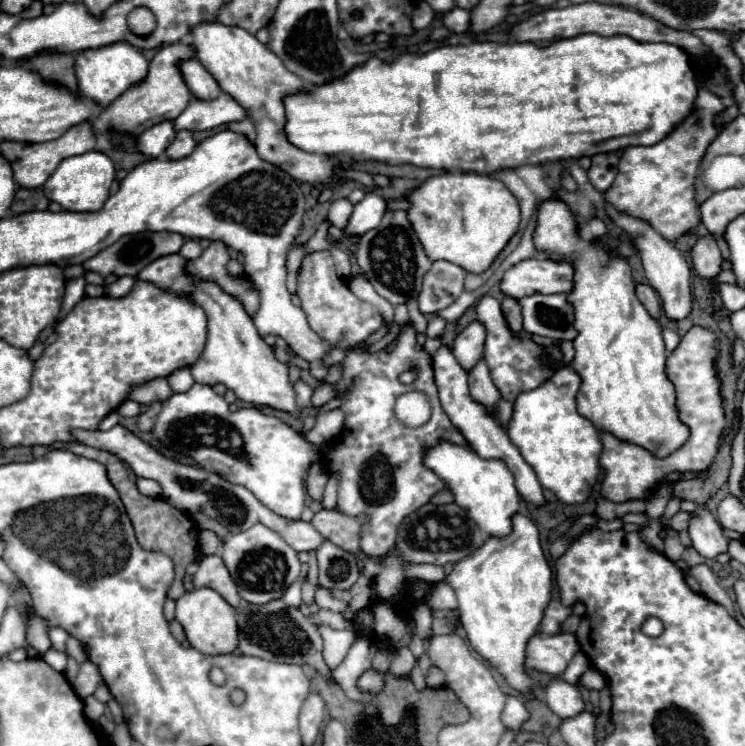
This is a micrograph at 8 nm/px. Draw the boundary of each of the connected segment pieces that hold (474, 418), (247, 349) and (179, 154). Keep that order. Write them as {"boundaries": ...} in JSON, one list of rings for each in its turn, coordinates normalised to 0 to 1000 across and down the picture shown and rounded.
{"boundaries":[[[[593,462],[585,473],[583,473],[583,505],[585,505],[585,516],[588,516],[588,527],[591,527],[591,540],[593,548],[599,551],[599,556],[604,559],[604,564],[620,578],[620,583],[626,586],[626,591],[634,597],[634,602],[647,613],[647,615],[671,615],[682,623],[682,629],[687,631],[690,642],[693,642],[693,655],[701,664],[701,669],[706,674],[714,674],[719,680],[733,677],[733,669],[728,664],[728,650],[719,642],[719,634],[714,631],[714,626],[701,615],[698,605],[693,599],[687,599],[679,578],[663,564],[663,559],[655,554],[655,548],[636,538],[631,532],[628,524],[628,503],[626,497],[617,492],[617,487],[612,484],[612,479],[607,476],[604,465]]],[[[220,342],[204,350],[193,363],[183,369],[183,374],[199,377],[220,390],[231,390],[236,395],[252,395],[258,406],[268,409],[279,425],[279,454],[268,481],[255,489],[255,500],[263,513],[287,516],[301,513],[306,521],[317,527],[319,535],[341,540],[341,543],[360,543],[365,548],[400,554],[400,543],[395,538],[395,521],[387,508],[387,489],[373,484],[365,468],[349,454],[344,436],[338,433],[336,422],[328,417],[328,409],[314,398],[306,395],[290,377],[271,374],[263,377],[252,366],[252,347],[244,342]]],[[[239,176],[236,186],[226,194],[220,208],[228,213],[244,213],[244,210],[255,208],[260,197],[263,197],[263,189],[258,186],[258,178],[255,176]]]]}

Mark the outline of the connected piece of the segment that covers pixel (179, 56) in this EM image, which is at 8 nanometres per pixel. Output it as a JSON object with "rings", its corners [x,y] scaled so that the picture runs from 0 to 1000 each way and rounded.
{"rings":[[[223,60],[217,63],[199,92],[196,106],[172,119],[166,127],[161,127],[145,146],[134,149],[132,160],[123,165],[126,173],[132,176],[148,176],[148,173],[158,173],[164,178],[177,178],[177,181],[188,181],[193,173],[223,162],[223,160],[236,160],[236,154],[242,154],[242,149],[247,149],[247,143],[252,143],[252,138],[260,133],[260,127],[252,122],[252,114],[247,111],[247,101],[242,101],[242,82],[247,79],[260,79],[263,76],[263,66],[258,60]]]}

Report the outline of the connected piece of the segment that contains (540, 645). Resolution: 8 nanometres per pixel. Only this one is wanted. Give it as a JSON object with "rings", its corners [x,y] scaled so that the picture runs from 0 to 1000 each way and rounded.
{"rings":[[[752,849],[752,851],[719,851],[709,862],[706,875],[706,894],[719,897],[736,905],[754,905],[770,878],[779,873],[779,865],[770,851]]]}

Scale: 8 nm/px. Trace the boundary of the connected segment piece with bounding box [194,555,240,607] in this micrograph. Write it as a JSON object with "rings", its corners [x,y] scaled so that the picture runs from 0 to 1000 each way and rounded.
{"rings":[[[279,744],[268,752],[268,760],[260,771],[260,787],[285,787],[290,795],[295,795],[311,814],[319,814],[322,798],[317,792],[317,782],[311,782],[311,773],[306,771],[306,763],[301,760],[301,752],[293,744]]]}

